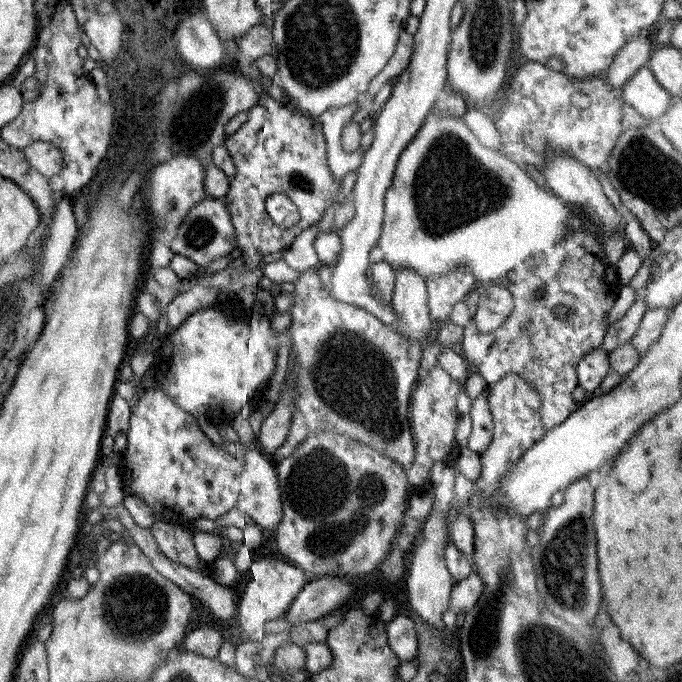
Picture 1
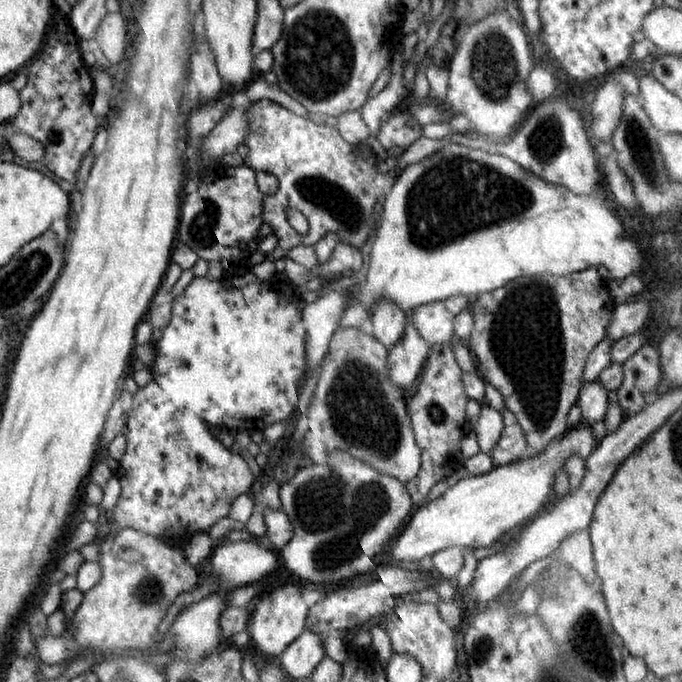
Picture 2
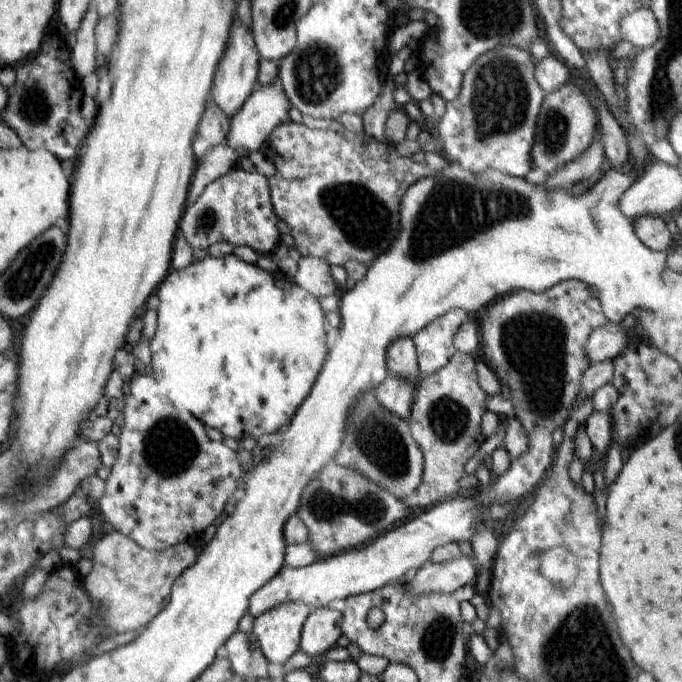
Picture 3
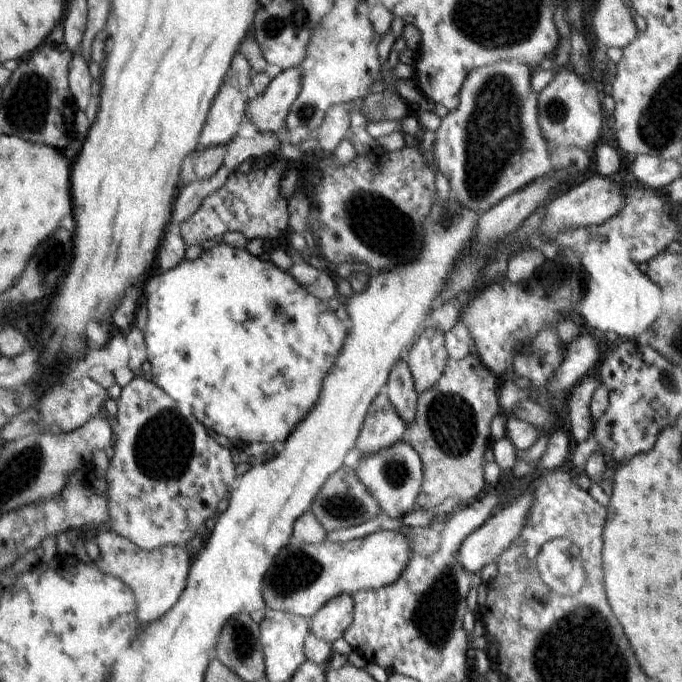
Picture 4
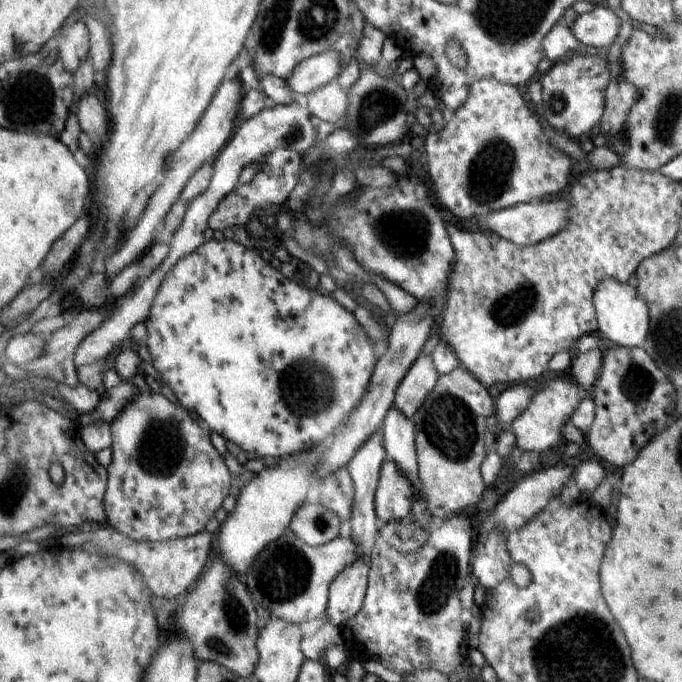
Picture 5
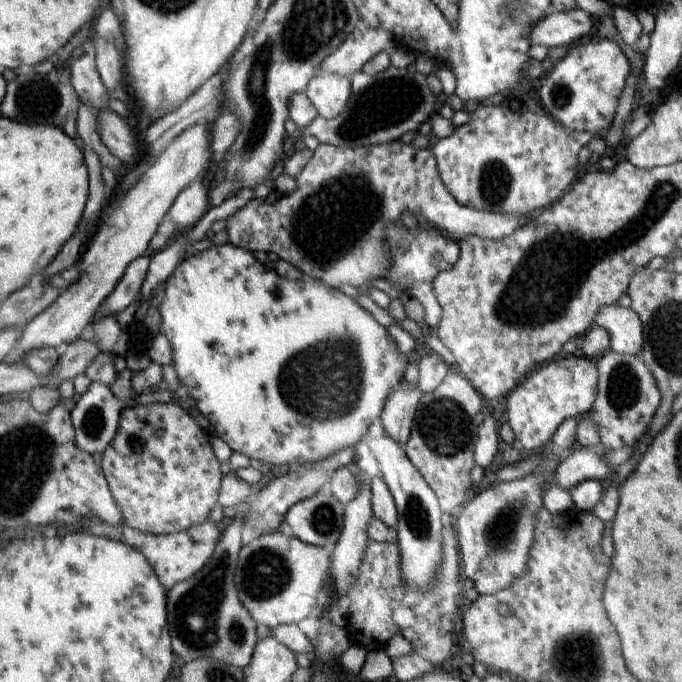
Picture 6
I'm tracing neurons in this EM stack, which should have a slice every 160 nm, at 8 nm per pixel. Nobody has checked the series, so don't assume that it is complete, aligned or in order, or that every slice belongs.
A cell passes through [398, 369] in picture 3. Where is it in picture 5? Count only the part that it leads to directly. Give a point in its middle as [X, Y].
[399, 432]

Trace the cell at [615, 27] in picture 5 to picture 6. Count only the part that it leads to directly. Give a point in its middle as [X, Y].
[560, 28]

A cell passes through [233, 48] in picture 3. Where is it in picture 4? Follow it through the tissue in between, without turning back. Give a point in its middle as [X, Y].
[231, 103]

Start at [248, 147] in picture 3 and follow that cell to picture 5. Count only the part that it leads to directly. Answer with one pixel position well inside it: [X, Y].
[310, 74]

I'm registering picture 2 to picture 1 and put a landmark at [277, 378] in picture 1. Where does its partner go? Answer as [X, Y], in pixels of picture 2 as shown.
[279, 392]

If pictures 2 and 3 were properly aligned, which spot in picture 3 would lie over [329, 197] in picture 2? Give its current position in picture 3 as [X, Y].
[331, 202]

